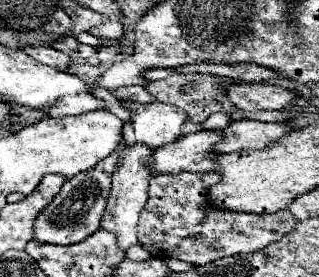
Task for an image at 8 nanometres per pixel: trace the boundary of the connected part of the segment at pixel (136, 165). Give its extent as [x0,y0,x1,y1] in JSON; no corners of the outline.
[102,143,154,249]

